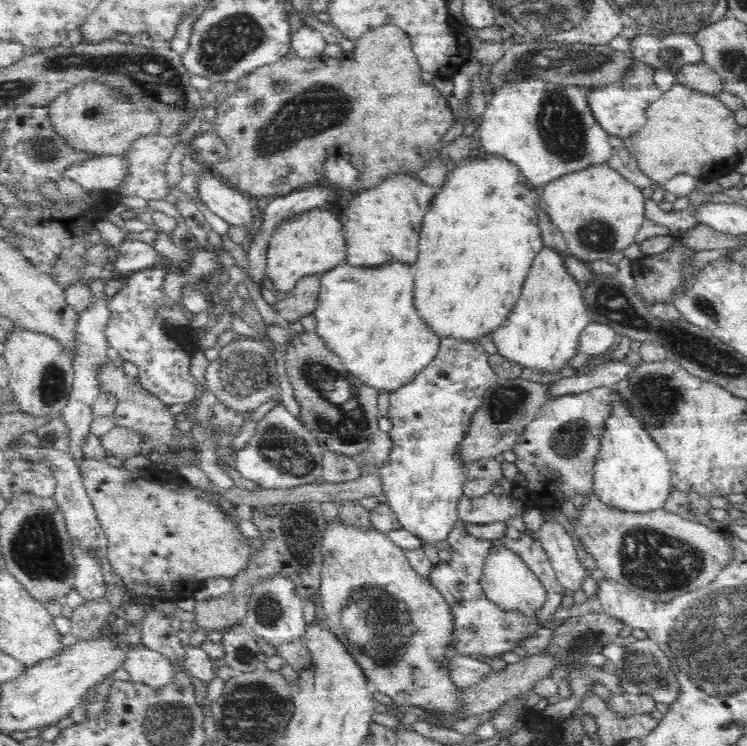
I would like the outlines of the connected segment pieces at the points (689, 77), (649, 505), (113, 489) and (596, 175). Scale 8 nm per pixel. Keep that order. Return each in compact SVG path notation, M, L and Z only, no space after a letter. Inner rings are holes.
M702 62L684 64L674 75L675 84L687 86L701 93L717 96L723 90L722 77Z
M617 396L613 400L612 416L607 420L602 448L595 462L592 494L604 508L621 514L646 515L664 510L672 490L670 463L666 455Z
M88 459L79 463L80 476L88 491L98 522L107 536L107 560L116 576L122 580L133 596L150 596L161 600L180 602L192 596L196 582L207 578L236 576L246 568L254 548L248 545L235 529L235 514L226 518L221 508L200 499L189 484L173 487L164 479L132 480L124 467L114 467L105 460Z
M607 164L594 165L581 171L576 171L546 184L543 201L546 205L550 220L564 235L568 244L570 255L584 262L604 260L623 252L635 243L635 236L643 225L645 219L645 198L641 189L626 182L618 172L612 170Z

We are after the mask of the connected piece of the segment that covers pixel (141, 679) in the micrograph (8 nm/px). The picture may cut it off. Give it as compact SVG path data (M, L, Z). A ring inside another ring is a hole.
M127 646L124 658L122 667L129 673L130 681L156 688L170 682L172 663L158 651L144 646Z

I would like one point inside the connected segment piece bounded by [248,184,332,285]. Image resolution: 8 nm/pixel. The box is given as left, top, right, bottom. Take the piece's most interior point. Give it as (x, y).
(281, 208)

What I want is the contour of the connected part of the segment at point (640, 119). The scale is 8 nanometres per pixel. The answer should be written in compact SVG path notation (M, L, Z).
M631 56L628 64L622 68L622 76L618 80L586 88L588 110L608 136L618 136L625 141L642 130L647 123L647 108L663 93L654 83L656 70L657 68L653 64Z

